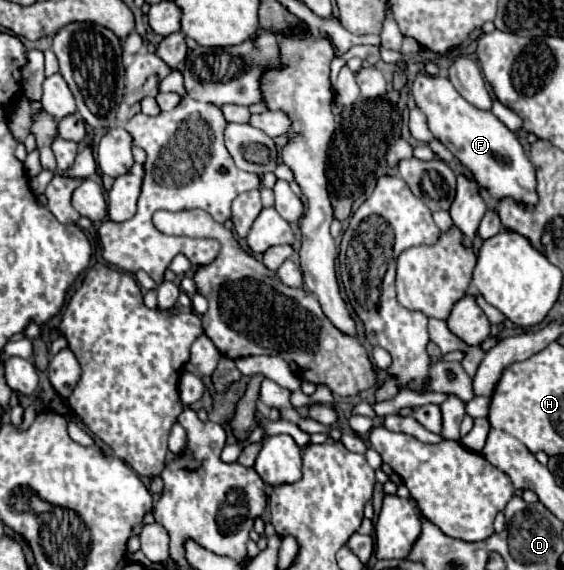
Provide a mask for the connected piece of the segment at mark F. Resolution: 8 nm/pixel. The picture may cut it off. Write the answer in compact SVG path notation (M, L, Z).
M418 74L412 86L412 94L418 108L428 116L428 126L434 138L456 152L454 156L464 162L476 182L490 194L490 198L512 198L514 202L522 204L538 204L534 166L528 160L516 134L510 132L498 118L494 118L492 112L470 106L470 102L466 102L456 92L452 82L442 76Z

